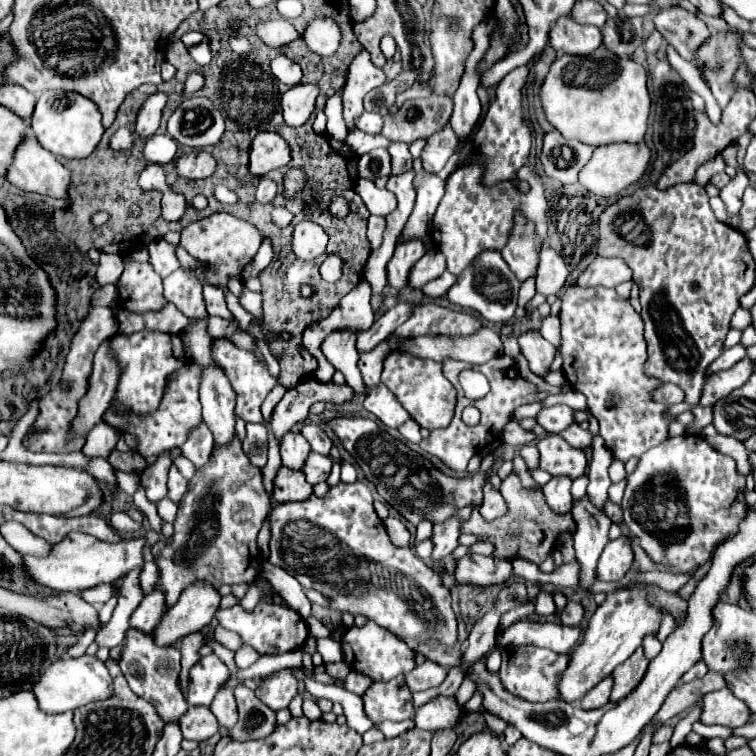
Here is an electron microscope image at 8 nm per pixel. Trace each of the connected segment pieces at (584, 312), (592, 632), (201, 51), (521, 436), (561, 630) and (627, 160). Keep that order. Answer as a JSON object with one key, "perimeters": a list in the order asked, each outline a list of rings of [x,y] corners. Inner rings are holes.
{"perimeters":[[[[573,284],[561,300],[559,352],[567,382],[587,396],[589,410],[599,420],[599,434],[613,456],[621,462],[641,458],[649,448],[669,438],[669,424],[675,420],[665,416],[669,404],[653,400],[653,392],[663,382],[645,376],[647,344],[641,316],[613,288],[581,288]]],[[[619,590],[605,598],[605,602],[595,610],[589,620],[583,640],[573,648],[569,664],[561,676],[557,676],[559,700],[575,702],[581,700],[597,682],[611,676],[611,672],[623,664],[643,642],[643,636],[655,632],[661,624],[659,608],[649,606],[643,590]]],[[[203,42],[203,44],[197,44],[193,48],[189,48],[193,60],[199,64],[199,66],[207,66],[211,62],[211,50],[209,50],[209,44]]],[[[515,420],[505,424],[505,428],[501,430],[501,442],[505,442],[505,444],[521,448],[521,446],[529,444],[531,440],[535,440],[535,434],[531,434],[529,430],[523,430]]],[[[519,620],[511,624],[497,640],[499,640],[499,646],[535,644],[535,646],[543,646],[559,654],[569,654],[571,648],[581,638],[581,632],[583,632],[581,626]]],[[[607,144],[595,148],[591,160],[579,174],[581,186],[597,196],[617,196],[621,190],[637,184],[651,164],[651,150],[645,144]]]]}

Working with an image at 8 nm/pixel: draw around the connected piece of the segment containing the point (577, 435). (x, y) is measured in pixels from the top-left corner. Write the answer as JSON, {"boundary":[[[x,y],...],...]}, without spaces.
{"boundary":[[[571,424],[569,428],[565,428],[565,432],[561,432],[561,436],[573,448],[581,448],[583,450],[583,448],[591,446],[591,434],[587,430],[581,430],[579,424]]]}

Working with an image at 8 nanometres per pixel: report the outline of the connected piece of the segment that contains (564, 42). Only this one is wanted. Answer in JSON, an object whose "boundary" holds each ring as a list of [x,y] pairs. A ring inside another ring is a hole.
{"boundary":[[[569,16],[559,18],[549,32],[549,44],[557,52],[587,56],[601,46],[601,30],[597,26],[577,24]]]}

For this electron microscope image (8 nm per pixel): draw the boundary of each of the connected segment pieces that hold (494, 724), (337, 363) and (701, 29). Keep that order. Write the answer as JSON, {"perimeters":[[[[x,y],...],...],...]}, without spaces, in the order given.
{"perimeters":[[[[483,708],[481,711],[489,728],[491,728],[491,730],[493,730],[496,734],[503,735],[503,731],[505,730],[507,724],[502,719],[495,715],[490,714]]],[[[337,330],[331,332],[327,336],[327,340],[323,342],[323,352],[327,356],[327,360],[339,370],[343,372],[347,384],[355,390],[355,394],[363,394],[367,392],[367,386],[361,380],[359,368],[357,368],[357,348],[355,348],[355,340],[357,340],[357,332],[349,332],[349,330]]],[[[681,6],[661,10],[655,16],[655,28],[663,34],[667,44],[671,44],[679,52],[679,56],[689,62],[695,62],[697,48],[711,34],[705,22],[701,22],[693,12]]]]}

